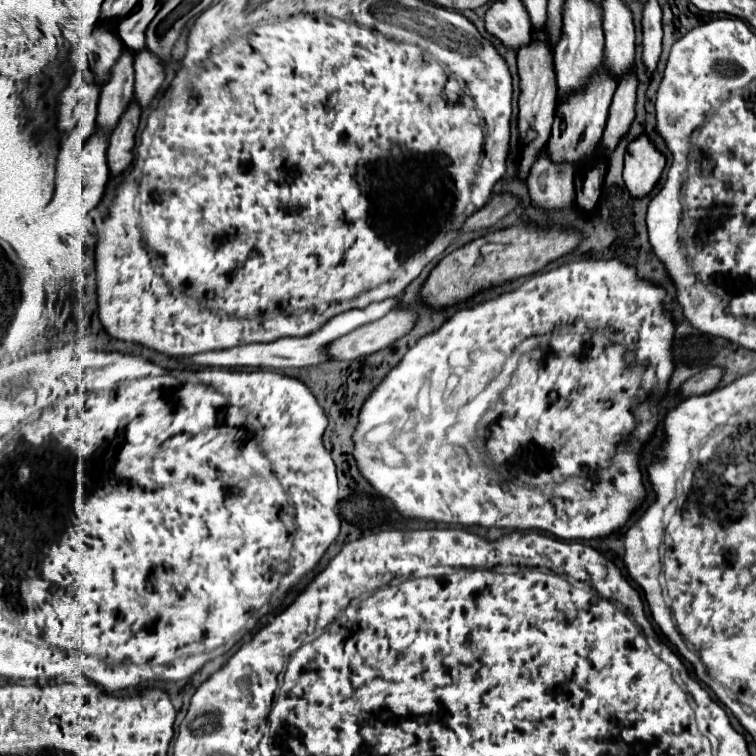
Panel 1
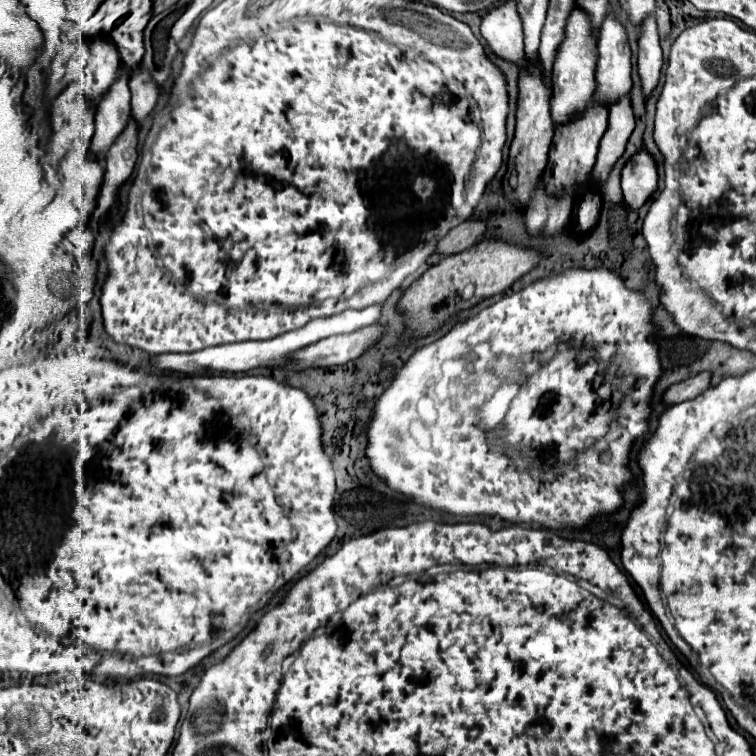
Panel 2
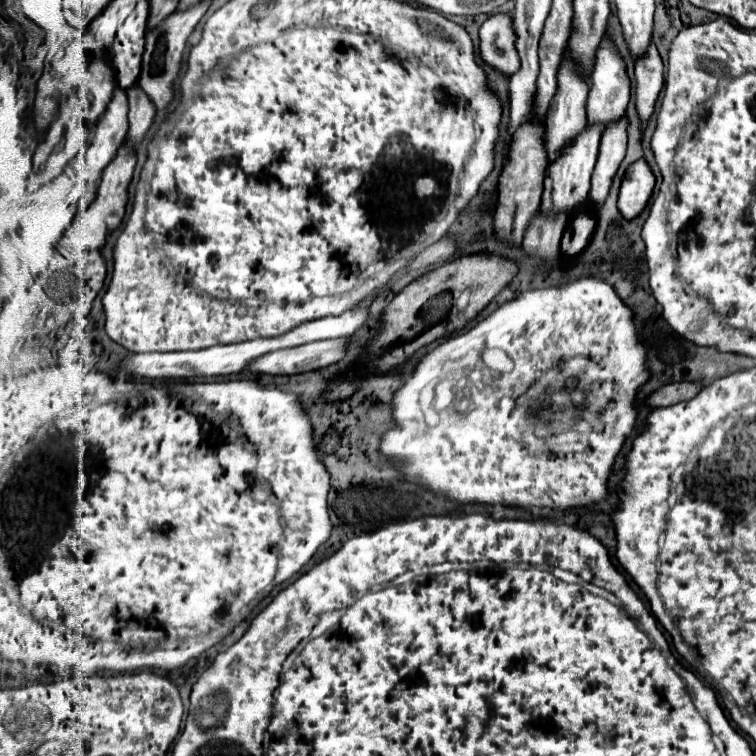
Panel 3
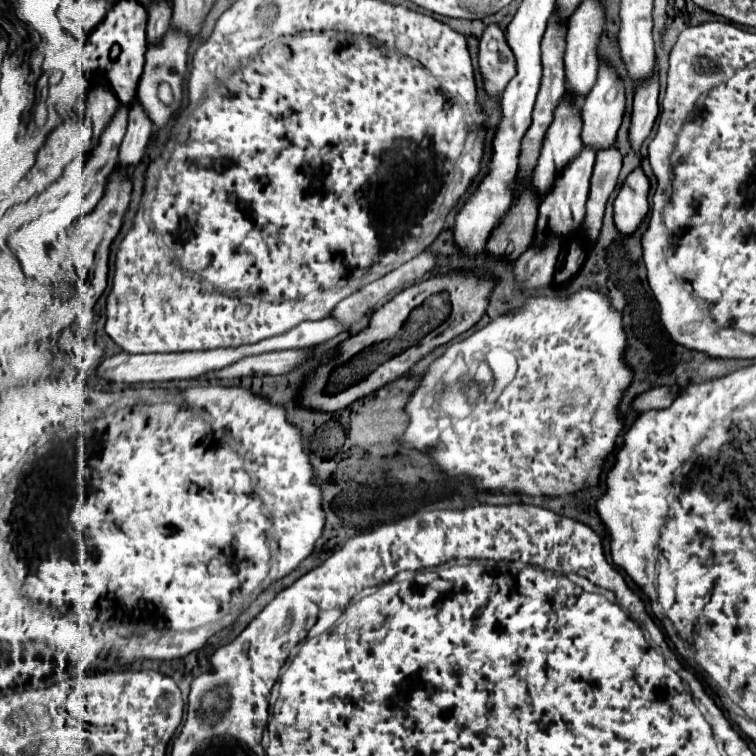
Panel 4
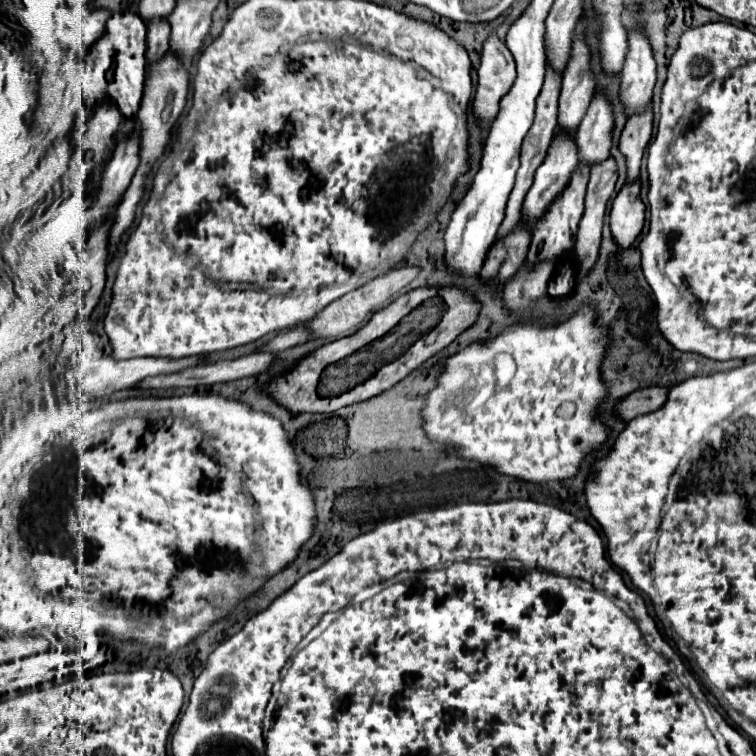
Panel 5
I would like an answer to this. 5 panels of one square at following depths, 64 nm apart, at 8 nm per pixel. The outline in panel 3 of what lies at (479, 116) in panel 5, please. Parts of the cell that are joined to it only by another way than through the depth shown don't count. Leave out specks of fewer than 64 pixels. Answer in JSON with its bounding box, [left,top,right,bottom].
[480,14,520,78]

